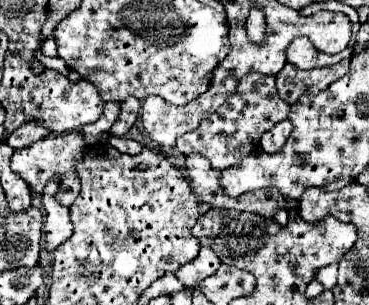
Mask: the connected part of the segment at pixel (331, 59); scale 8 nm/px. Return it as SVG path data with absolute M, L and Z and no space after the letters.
M295 38L289 48L287 48L287 62L295 64L301 70L311 70L311 68L323 68L323 66L331 66L337 64L339 60L351 58L353 54L353 42L347 46L347 50L343 54L323 54L319 52L307 38Z

